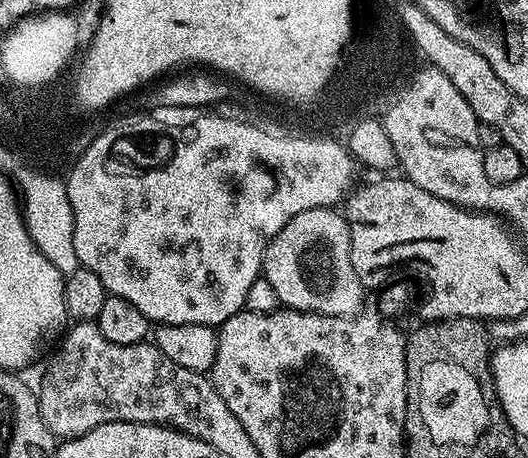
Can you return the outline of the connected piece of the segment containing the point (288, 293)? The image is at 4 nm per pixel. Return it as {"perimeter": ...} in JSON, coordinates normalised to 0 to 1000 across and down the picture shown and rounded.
{"perimeter":[[[634,452],[589,454],[557,467],[500,548],[496,603],[519,624],[528,662],[566,681],[593,681],[612,690],[672,690],[691,670],[693,631],[678,598],[670,598],[670,572],[663,563],[663,502],[659,485]]]}

